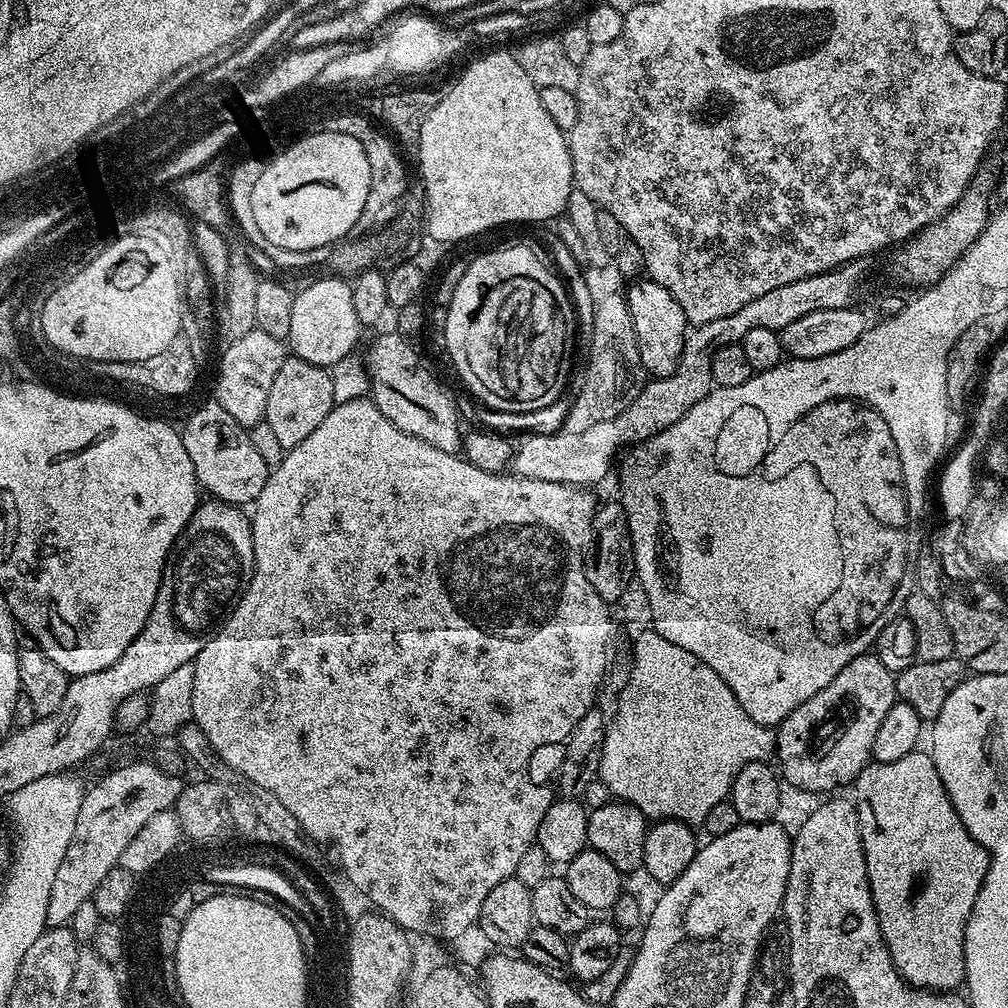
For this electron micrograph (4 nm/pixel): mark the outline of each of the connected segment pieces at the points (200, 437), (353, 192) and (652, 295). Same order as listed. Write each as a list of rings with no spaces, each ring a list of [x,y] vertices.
[[[209,402],[185,422],[180,437],[186,446],[186,454],[190,454],[197,485],[203,491],[205,488],[211,499],[233,506],[255,505],[258,494],[262,494],[262,486],[266,486],[270,469],[255,452],[248,429],[234,422],[220,404]]]
[[[324,131],[302,136],[284,152],[275,153],[271,159],[263,165],[262,174],[251,195],[254,219],[269,242],[286,250],[314,250],[316,247],[325,248],[353,231],[354,222],[358,222],[370,193],[370,163],[367,162],[362,141],[348,133]]]
[[[640,278],[633,283],[632,289],[627,289],[626,299],[628,301],[628,309],[630,310],[630,318],[634,322],[634,330],[638,338],[638,347],[640,348],[640,366],[641,369],[649,377],[669,376],[674,374],[674,370],[680,361],[680,351],[684,345],[684,337],[686,335],[686,321],[682,314],[682,306],[678,306],[678,302],[674,302],[672,295],[665,288],[658,286],[653,280]]]

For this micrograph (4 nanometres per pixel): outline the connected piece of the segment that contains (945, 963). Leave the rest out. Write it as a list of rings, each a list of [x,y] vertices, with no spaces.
[[[927,751],[911,752],[906,758],[898,758],[898,762],[869,762],[857,774],[855,788],[872,901],[894,966],[901,978],[917,990],[959,989],[956,987],[964,984],[964,935],[978,890],[988,873],[987,850],[966,830]]]

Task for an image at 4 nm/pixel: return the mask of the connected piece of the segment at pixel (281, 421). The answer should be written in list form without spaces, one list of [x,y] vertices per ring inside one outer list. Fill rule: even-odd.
[[[288,354],[285,355],[282,367],[270,386],[270,395],[266,397],[263,423],[268,424],[270,430],[274,430],[278,442],[282,442],[282,446],[287,450],[298,446],[298,442],[310,438],[318,422],[322,422],[322,418],[330,414],[335,404],[331,371]]]

